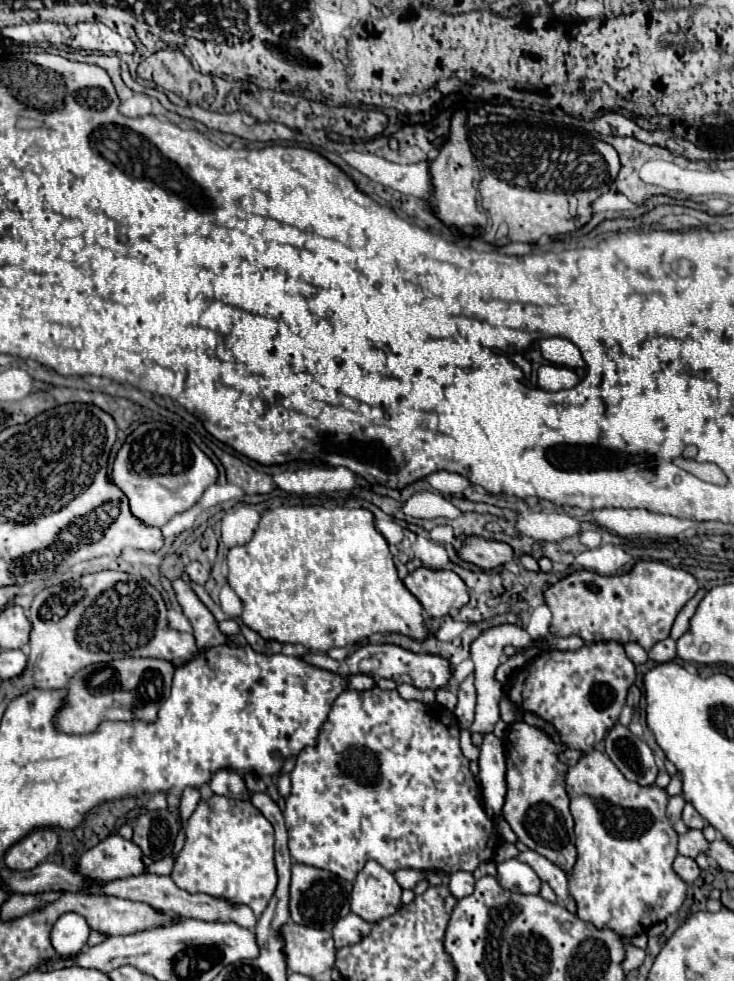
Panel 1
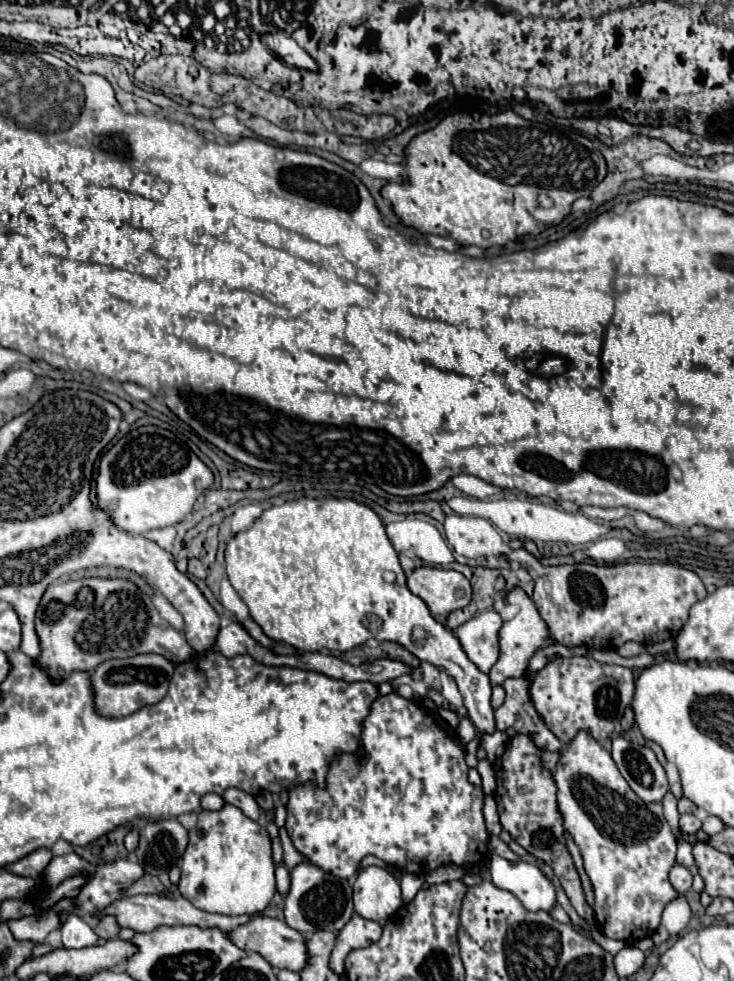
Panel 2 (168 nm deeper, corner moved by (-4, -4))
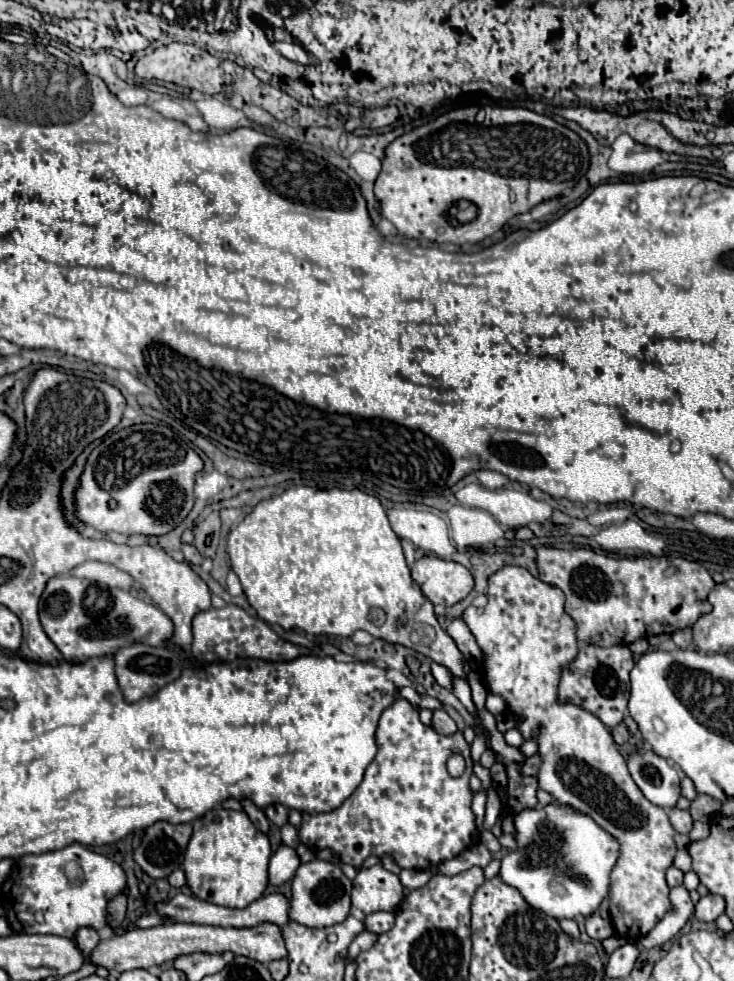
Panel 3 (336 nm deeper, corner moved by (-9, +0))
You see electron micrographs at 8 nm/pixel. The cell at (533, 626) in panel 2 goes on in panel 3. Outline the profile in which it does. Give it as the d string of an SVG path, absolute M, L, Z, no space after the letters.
M504 566L500 572L494 572L488 578L488 592L486 592L486 606L478 610L476 606L468 606L462 614L462 620L470 628L472 636L476 638L478 648L482 650L482 660L478 670L484 678L486 690L498 694L506 702L506 712L510 716L520 718L518 730L524 740L538 742L538 754L542 758L538 770L538 786L544 788L552 798L560 804L568 804L578 812L592 816L606 832L610 832L620 842L620 858L612 870L612 926L618 936L626 940L640 940L644 938L672 908L668 900L668 884L666 884L666 870L674 862L676 844L674 844L674 828L668 820L664 808L654 806L650 800L644 798L636 782L632 780L624 756L618 752L610 730L588 710L560 702L558 698L558 682L560 672L576 658L578 654L578 640L576 640L576 622L564 610L564 594L560 588L552 584L544 584L540 578L532 576L526 568L520 566Z

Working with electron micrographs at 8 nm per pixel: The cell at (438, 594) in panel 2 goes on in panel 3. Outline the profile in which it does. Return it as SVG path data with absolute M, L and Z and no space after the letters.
M422 556L416 560L412 566L412 578L420 584L424 596L432 604L442 604L446 608L466 598L474 588L472 574L466 566L434 556Z

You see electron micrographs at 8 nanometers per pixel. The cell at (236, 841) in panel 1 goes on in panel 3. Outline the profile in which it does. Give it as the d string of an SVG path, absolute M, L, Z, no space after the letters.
M226 808L206 812L202 818L194 820L192 826L194 834L188 842L182 866L194 896L230 908L246 908L250 902L258 900L268 882L268 860L272 854L268 836L248 820L246 812Z

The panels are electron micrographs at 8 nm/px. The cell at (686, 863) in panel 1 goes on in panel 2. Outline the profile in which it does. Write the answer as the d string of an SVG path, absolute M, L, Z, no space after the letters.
M675 864L669 872L669 880L673 884L673 888L679 892L679 894L685 894L687 890L691 890L691 884L693 884L693 874L681 866L681 864Z

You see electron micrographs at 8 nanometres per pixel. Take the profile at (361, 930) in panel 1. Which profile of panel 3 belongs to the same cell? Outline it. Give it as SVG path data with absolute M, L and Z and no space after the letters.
M372 912L364 918L364 924L366 924L366 930L376 932L376 934L384 934L394 924L394 912Z

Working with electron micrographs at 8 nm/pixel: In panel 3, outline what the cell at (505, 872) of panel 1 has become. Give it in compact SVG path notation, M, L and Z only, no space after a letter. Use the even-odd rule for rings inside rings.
M560 802L518 812L514 824L530 824L514 832L516 850L502 858L500 878L514 886L524 900L556 920L592 916L610 892L610 872L620 858L620 842L604 832L590 816ZM534 824L534 830L532 830ZM544 826L544 832L542 828Z

